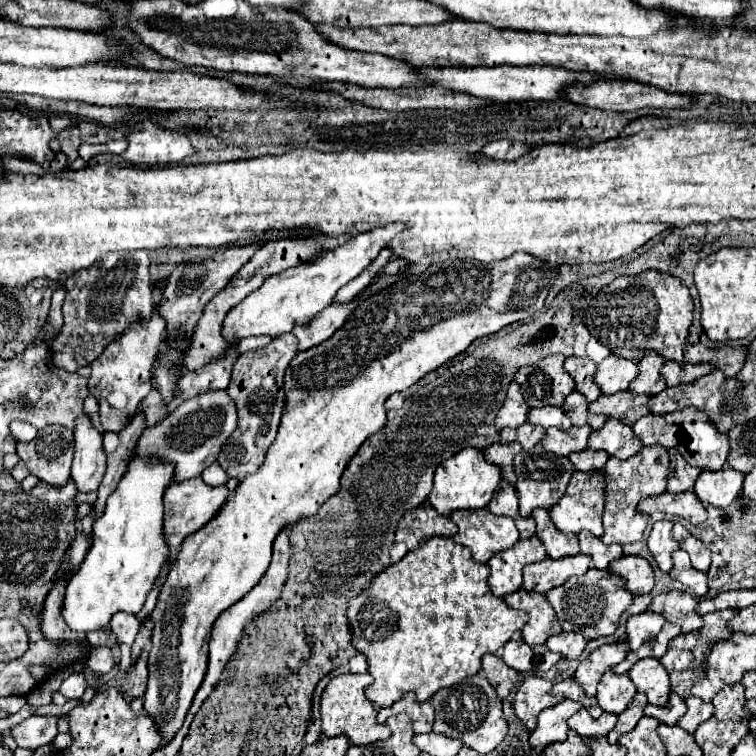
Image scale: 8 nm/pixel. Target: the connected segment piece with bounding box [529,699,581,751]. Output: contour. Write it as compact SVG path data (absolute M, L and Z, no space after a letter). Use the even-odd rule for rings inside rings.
M563 699L561 703L541 711L539 721L537 721L537 729L531 733L529 743L533 749L541 751L543 747L547 747L549 743L555 741L565 741L567 739L567 719L577 713L581 709L581 703L571 701L571 699Z

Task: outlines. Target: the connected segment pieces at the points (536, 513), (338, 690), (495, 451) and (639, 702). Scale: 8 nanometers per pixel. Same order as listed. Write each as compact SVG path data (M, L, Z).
M541 507L533 509L533 517L537 521L537 537L545 545L547 555L551 559L561 559L561 557L569 557L569 555L577 555L579 553L577 535L561 533L555 527L555 523L549 519L547 509L541 509Z
M369 673L365 675L337 675L329 681L321 695L321 731L325 737L337 737L345 735L353 745L369 745L375 741L385 741L389 737L389 727L379 725L375 721L377 711L365 697L365 687L371 685L373 677Z
M493 443L491 447L487 447L485 451L485 459L489 463L495 463L497 467L501 467L501 477L515 485L515 471L513 471L513 457L517 453L521 453L521 445L519 443Z
M637 693L637 695L633 697L633 701L629 703L629 707L619 715L619 721L617 721L615 729L607 735L607 739L609 739L611 745L615 745L621 735L633 731L633 727L637 725L637 721L643 717L643 707L645 707L645 705L647 705L645 693Z

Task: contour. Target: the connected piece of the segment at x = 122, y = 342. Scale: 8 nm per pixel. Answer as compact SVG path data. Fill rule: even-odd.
M157 307L153 309L153 315L149 319L139 319L137 323L129 323L125 331L109 343L109 347L91 363L91 377L89 377L89 391L97 395L99 407L101 407L101 425L105 431L119 431L129 423L129 415L137 411L141 399L153 389L151 385L151 369L157 359L159 343L163 341L167 323L161 315L157 315Z

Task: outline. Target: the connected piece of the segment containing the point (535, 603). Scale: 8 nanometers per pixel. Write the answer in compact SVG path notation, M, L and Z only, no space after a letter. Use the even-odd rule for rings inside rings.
M519 589L519 591L511 593L511 595L505 595L503 601L509 607L521 609L521 611L525 611L529 615L529 621L521 629L521 637L523 637L525 643L543 645L547 641L547 637L559 635L563 631L557 617L555 617L555 611L547 603L545 595Z

